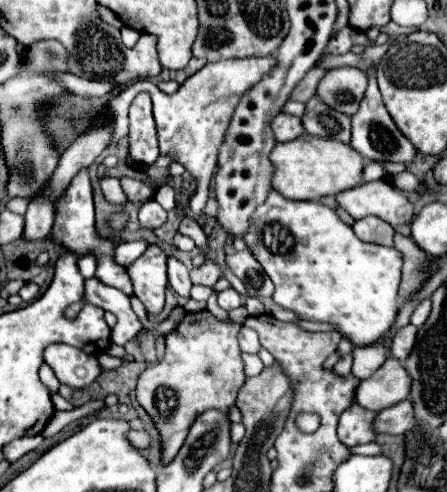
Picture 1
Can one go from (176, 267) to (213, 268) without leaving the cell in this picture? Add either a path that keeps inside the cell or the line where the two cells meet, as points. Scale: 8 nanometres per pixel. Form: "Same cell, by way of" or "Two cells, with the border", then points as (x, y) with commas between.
Two cells, with the border (189, 271), (193, 284)

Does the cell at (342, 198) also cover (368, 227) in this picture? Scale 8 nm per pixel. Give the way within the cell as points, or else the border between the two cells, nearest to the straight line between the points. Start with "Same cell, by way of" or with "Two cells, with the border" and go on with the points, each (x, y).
Two cells, with the border (355, 220), (363, 219), (368, 215), (375, 215), (387, 221), (396, 229)

